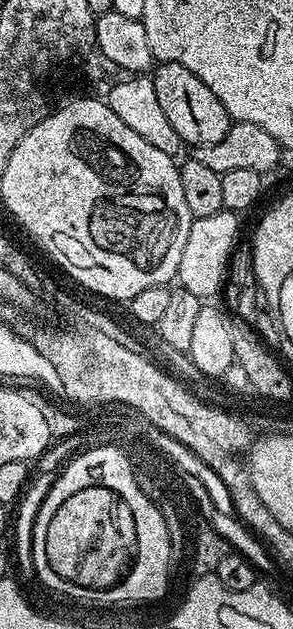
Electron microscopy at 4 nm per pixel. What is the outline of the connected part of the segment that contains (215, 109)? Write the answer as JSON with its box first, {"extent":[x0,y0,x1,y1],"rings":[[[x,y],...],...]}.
{"extent":[150,62,232,148],"rings":[[[180,62],[159,63],[153,69],[150,81],[152,86],[156,86],[156,98],[168,123],[175,128],[176,134],[180,134],[183,145],[194,148],[208,146],[212,142],[220,142],[220,138],[230,133],[232,121],[220,98],[216,98],[216,94],[212,94],[196,74],[192,74],[192,70],[180,66]]]}

